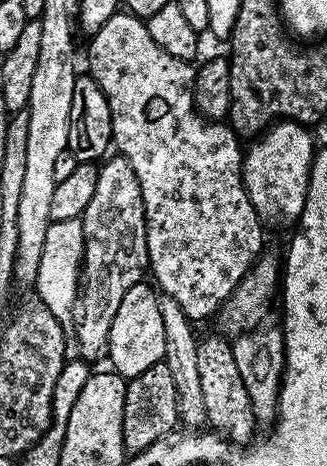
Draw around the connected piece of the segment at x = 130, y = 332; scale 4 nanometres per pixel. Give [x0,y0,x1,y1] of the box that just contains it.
[108,282,165,378]

